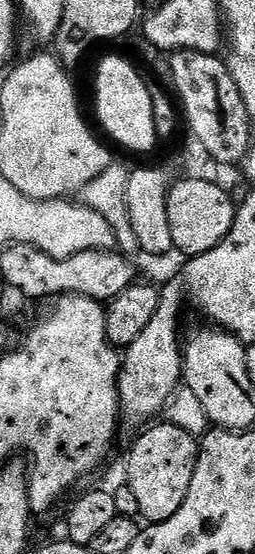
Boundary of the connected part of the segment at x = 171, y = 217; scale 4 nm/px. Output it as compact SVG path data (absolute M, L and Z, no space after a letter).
M186 176L183 182L175 181L166 198L168 204L168 224L172 224L172 240L175 251L186 254L187 259L212 252L228 236L234 223L236 202L230 199L231 191L217 187L214 183Z

